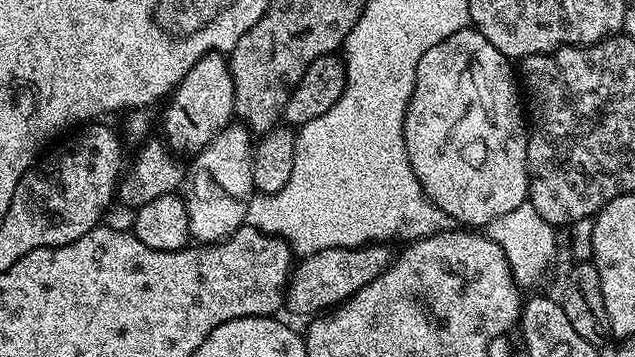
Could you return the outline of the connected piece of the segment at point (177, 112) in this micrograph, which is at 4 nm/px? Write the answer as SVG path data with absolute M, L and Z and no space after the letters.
M209 53L201 57L194 65L194 69L190 69L190 73L174 88L167 103L168 108L164 111L164 135L173 143L171 146L177 152L201 151L234 119L236 110L234 81L228 68L227 58L220 53Z

